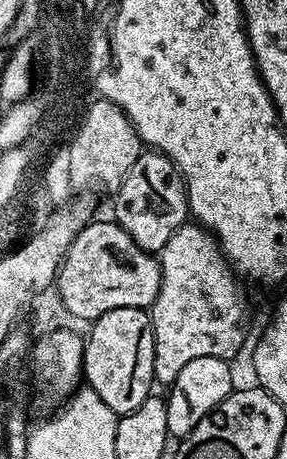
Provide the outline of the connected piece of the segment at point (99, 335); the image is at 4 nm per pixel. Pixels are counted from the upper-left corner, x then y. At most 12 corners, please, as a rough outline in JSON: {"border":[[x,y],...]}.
{"border":[[151,314],[95,318],[86,384],[116,415],[153,393]]}

